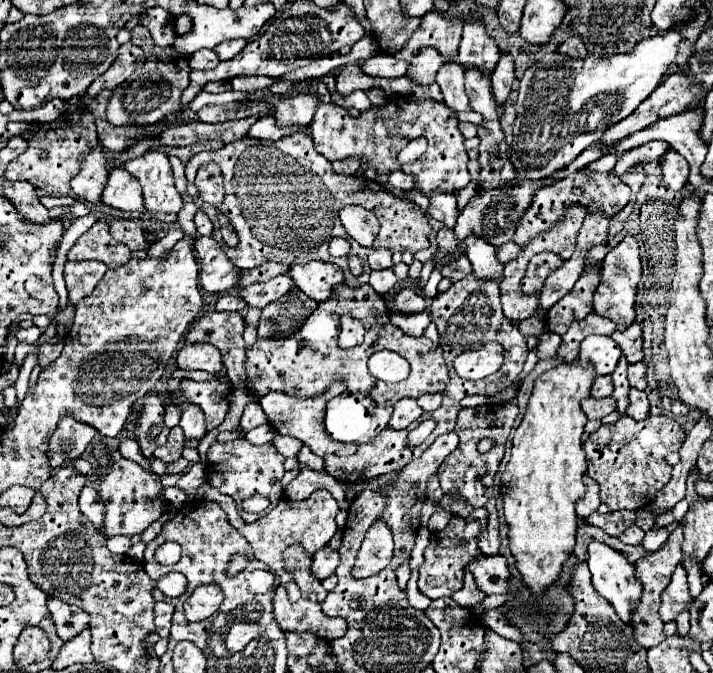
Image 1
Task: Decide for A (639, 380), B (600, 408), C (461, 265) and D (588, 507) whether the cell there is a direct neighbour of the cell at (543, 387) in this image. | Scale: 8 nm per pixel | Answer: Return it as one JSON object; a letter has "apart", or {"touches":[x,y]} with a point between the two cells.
{"A":"apart","B":{"touches":[581,408]},"C":"apart","D":{"touches":[581,499]}}

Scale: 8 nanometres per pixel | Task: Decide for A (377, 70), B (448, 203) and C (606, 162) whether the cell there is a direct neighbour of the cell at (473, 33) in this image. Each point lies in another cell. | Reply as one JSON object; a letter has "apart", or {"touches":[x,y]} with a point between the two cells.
{"A":"apart","B":"apart","C":"apart"}

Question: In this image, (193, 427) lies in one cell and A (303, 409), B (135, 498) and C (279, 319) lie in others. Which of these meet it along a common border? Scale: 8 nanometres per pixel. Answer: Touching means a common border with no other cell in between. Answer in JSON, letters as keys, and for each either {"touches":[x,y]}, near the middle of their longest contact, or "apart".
{"A":"apart","B":"apart","C":"apart"}

